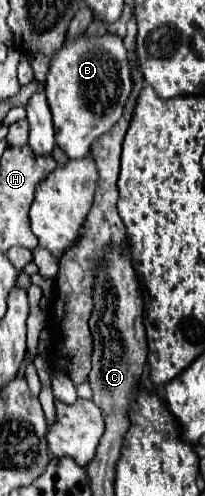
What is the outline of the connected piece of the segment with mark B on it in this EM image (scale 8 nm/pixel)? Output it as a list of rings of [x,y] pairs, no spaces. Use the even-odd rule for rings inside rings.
[[[105,34],[101,38],[79,36],[73,42],[65,42],[53,56],[45,80],[45,94],[53,114],[57,146],[71,160],[85,158],[91,144],[121,118],[131,86],[127,48],[121,38]]]

